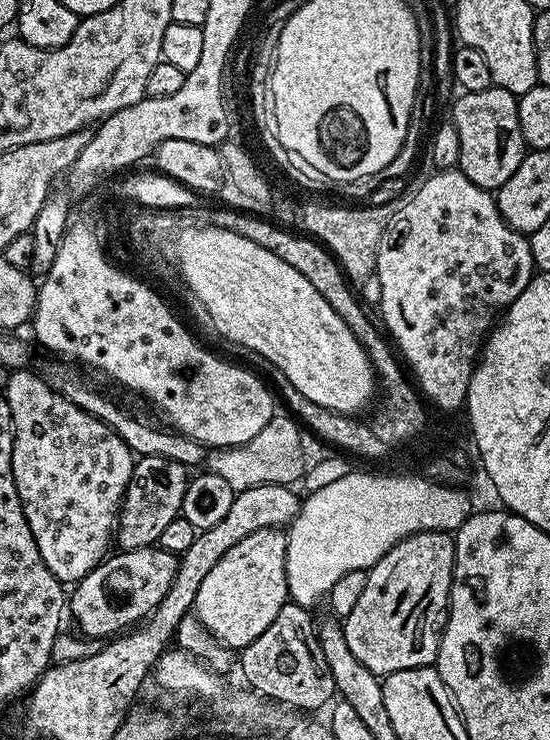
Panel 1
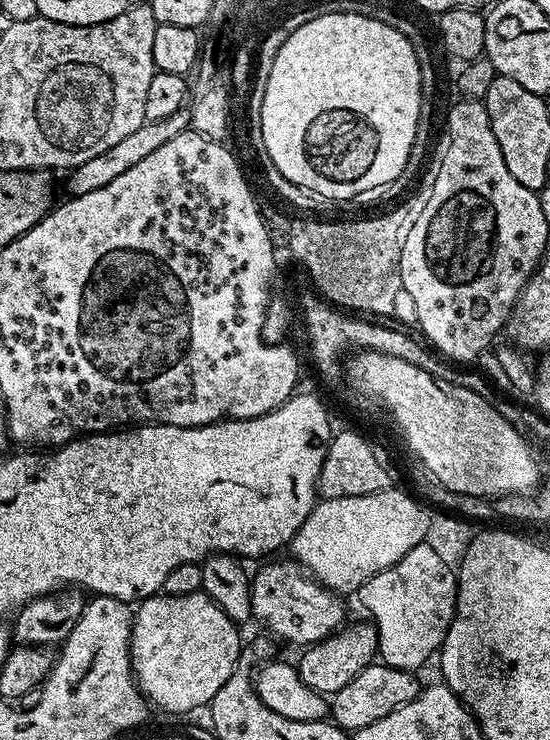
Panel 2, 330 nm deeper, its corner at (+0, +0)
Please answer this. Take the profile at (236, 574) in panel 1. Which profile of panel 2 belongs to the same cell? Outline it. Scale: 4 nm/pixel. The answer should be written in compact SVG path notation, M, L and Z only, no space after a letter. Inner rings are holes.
M202 590L185 596L157 594L139 601L132 617L132 675L149 705L157 704L164 712L192 712L203 704L211 705L214 694L222 690L240 661L240 632L238 625Z

